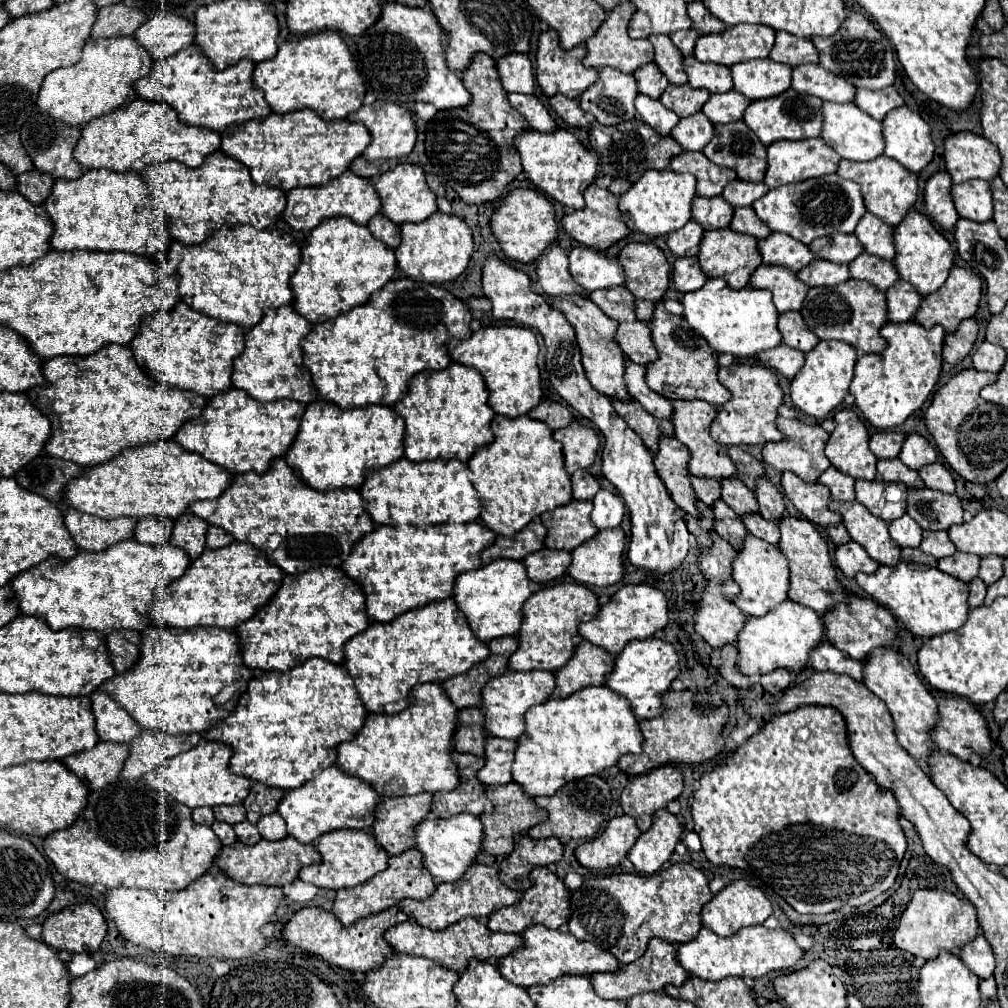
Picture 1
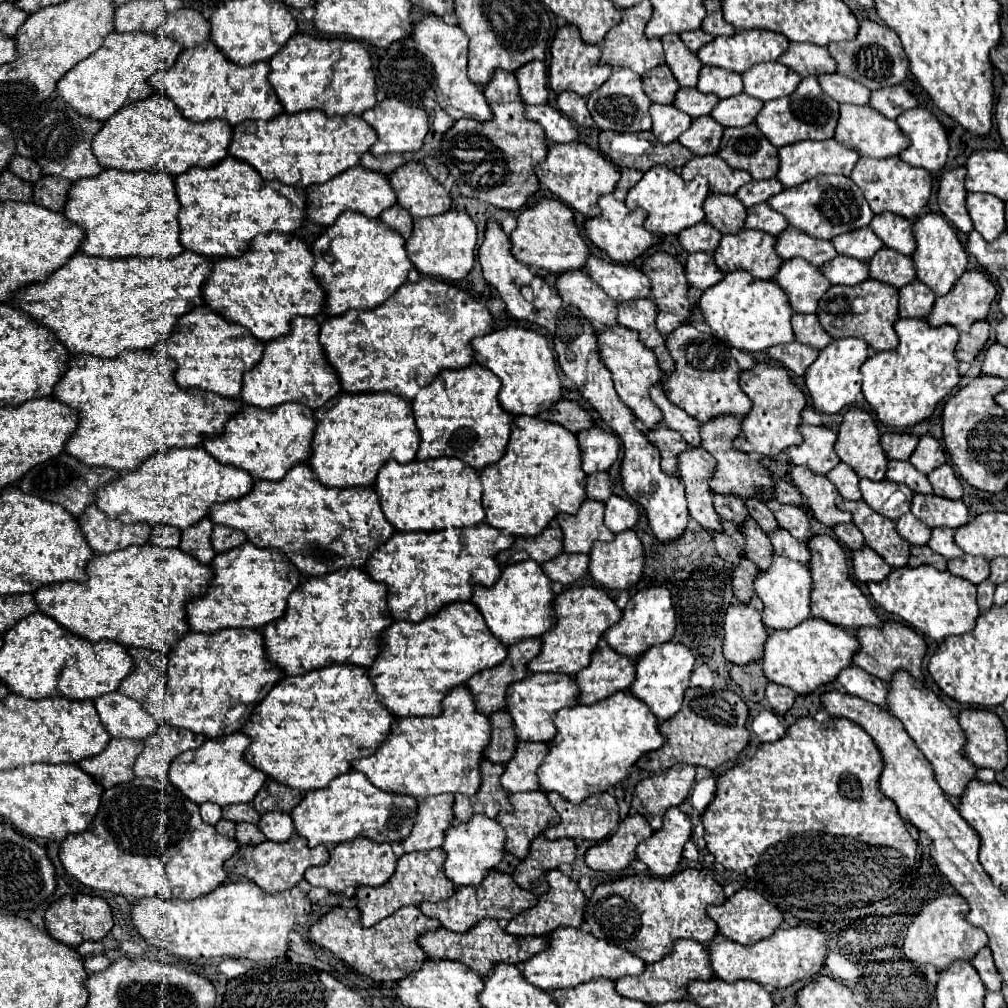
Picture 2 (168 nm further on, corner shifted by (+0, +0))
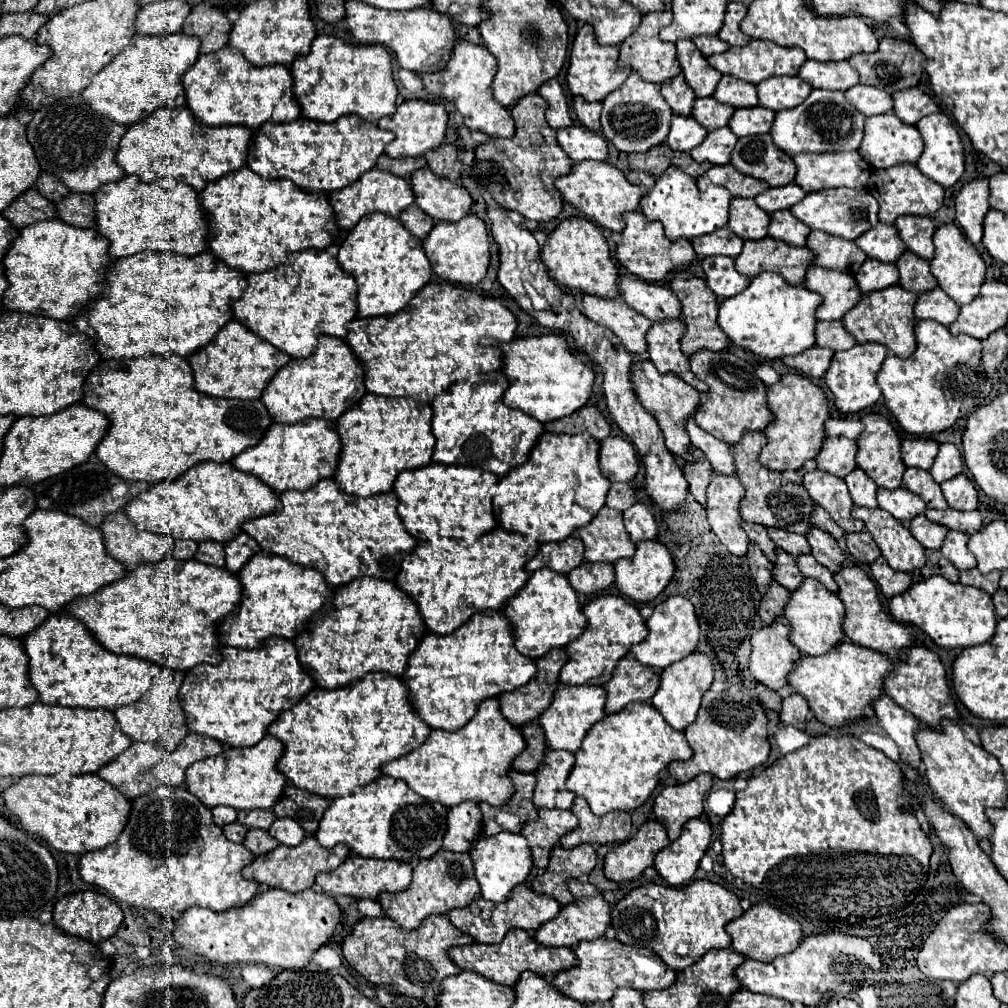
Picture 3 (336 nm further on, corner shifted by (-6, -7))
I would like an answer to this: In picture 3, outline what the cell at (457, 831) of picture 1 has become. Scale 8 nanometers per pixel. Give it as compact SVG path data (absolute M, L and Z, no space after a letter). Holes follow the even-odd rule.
M499 832L493 836L479 836L469 850L469 856L473 860L473 870L475 878L481 888L481 896L491 902L501 902L509 898L509 892L513 886L521 884L527 874L533 868L531 862L531 852L529 852L529 842L521 834L513 832Z

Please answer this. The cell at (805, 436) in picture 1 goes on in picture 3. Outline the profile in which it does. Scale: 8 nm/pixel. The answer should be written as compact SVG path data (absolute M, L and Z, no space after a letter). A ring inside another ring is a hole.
M827 436L819 454L815 456L815 464L823 472L829 472L837 478L845 478L855 468L855 452L855 440Z

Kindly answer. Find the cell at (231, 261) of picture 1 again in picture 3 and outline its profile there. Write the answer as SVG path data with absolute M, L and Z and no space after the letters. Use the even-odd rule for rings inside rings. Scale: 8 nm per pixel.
M335 246L331 250L303 250L291 252L285 264L279 264L273 270L265 270L259 274L247 274L247 286L243 296L233 302L235 320L239 320L245 328L255 332L259 338L267 340L281 352L287 352L291 358L307 358L317 346L319 334L329 334L337 338L347 336L349 322L355 318L355 294L357 284L351 274L343 272L335 258Z

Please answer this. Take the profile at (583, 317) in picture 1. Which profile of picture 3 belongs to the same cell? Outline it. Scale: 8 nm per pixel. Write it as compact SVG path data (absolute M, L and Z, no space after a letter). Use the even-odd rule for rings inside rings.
M637 356L631 366L631 382L633 382L633 390L637 394L637 400L641 402L641 406L647 412L651 412L655 416L661 432L665 434L665 446L669 448L669 452L673 452L675 456L689 456L687 448L691 442L689 442L683 422L699 406L701 394L697 390L693 390L687 382L683 382L679 376L673 376L671 372L661 374L661 372L657 372L657 368L653 366L651 360L641 360Z

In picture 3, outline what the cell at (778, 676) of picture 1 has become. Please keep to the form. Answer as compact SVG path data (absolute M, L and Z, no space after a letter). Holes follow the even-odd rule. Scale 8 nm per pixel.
M789 694L787 698L783 698L783 706L779 712L783 724L791 724L791 726L803 730L805 722L807 722L807 714L809 714L809 706L801 694Z

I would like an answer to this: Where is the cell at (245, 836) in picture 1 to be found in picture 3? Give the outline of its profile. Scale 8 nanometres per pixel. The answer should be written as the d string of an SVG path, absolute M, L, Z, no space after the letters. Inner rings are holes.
M249 830L247 836L245 836L243 846L245 846L247 850L251 850L253 856L261 856L261 854L271 852L273 848L277 848L279 842L277 842L275 838L271 838L271 836L267 834L267 830Z

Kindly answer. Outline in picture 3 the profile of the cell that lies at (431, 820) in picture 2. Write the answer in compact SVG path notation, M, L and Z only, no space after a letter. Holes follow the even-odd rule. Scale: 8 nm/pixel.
M463 802L449 808L447 830L443 834L443 850L469 852L469 844L481 832L481 810L475 802Z

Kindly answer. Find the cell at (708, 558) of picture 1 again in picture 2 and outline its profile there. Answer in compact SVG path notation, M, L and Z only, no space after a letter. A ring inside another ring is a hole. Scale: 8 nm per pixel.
M741 559L741 563L735 567L733 571L733 591L735 591L735 597L741 601L741 603L749 603L751 597L755 595L755 589L753 589L753 581L755 577L761 573L761 569L749 561L749 559Z

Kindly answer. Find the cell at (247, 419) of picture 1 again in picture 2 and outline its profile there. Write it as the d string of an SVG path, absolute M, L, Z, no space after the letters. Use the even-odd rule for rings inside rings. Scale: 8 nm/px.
M283 403L267 411L247 405L231 421L227 421L225 431L219 437L207 439L203 447L217 461L245 469L257 481L259 479L281 481L291 467L305 463L311 457L313 431L315 431L315 415L305 405Z

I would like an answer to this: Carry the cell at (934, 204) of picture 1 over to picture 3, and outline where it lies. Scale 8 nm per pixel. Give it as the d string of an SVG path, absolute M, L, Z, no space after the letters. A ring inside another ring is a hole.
M975 178L967 182L955 196L955 210L957 210L955 218L973 244L979 244L983 236L983 216L989 210L987 188L989 188L989 180Z

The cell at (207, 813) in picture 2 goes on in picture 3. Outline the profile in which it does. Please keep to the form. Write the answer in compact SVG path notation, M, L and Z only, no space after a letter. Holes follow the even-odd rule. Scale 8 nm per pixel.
M215 806L215 808L211 808L211 814L213 814L215 824L221 828L235 822L235 818L237 818L237 810L227 808L227 806Z

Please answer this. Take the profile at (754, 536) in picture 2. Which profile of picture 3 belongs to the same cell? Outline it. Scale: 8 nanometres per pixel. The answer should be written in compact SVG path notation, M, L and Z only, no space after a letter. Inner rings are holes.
M781 548L775 550L775 562L773 562L771 574L773 574L773 580L777 580L787 590L793 590L797 588L797 584L801 584L801 572L793 564L793 556L789 556Z

